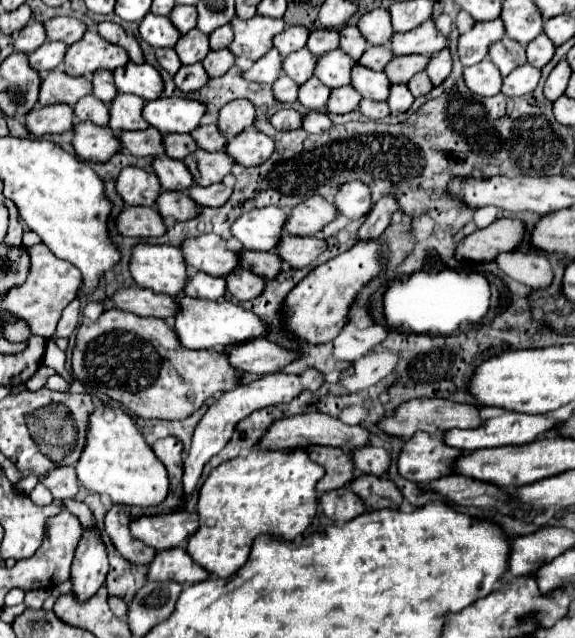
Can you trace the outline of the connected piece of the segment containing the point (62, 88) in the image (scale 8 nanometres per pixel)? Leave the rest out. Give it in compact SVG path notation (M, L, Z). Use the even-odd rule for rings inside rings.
M53 69L41 79L39 87L39 105L67 103L75 105L81 97L89 95L93 89L87 77L71 77L61 69Z

